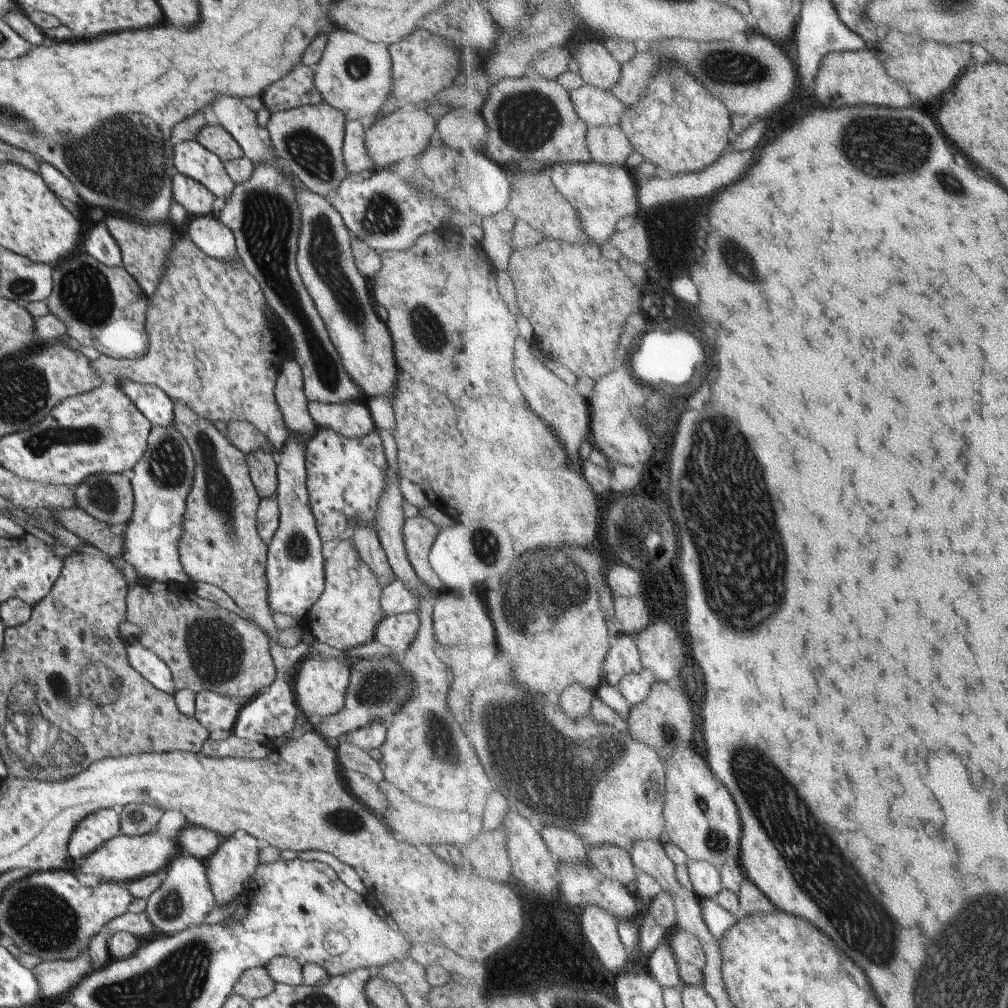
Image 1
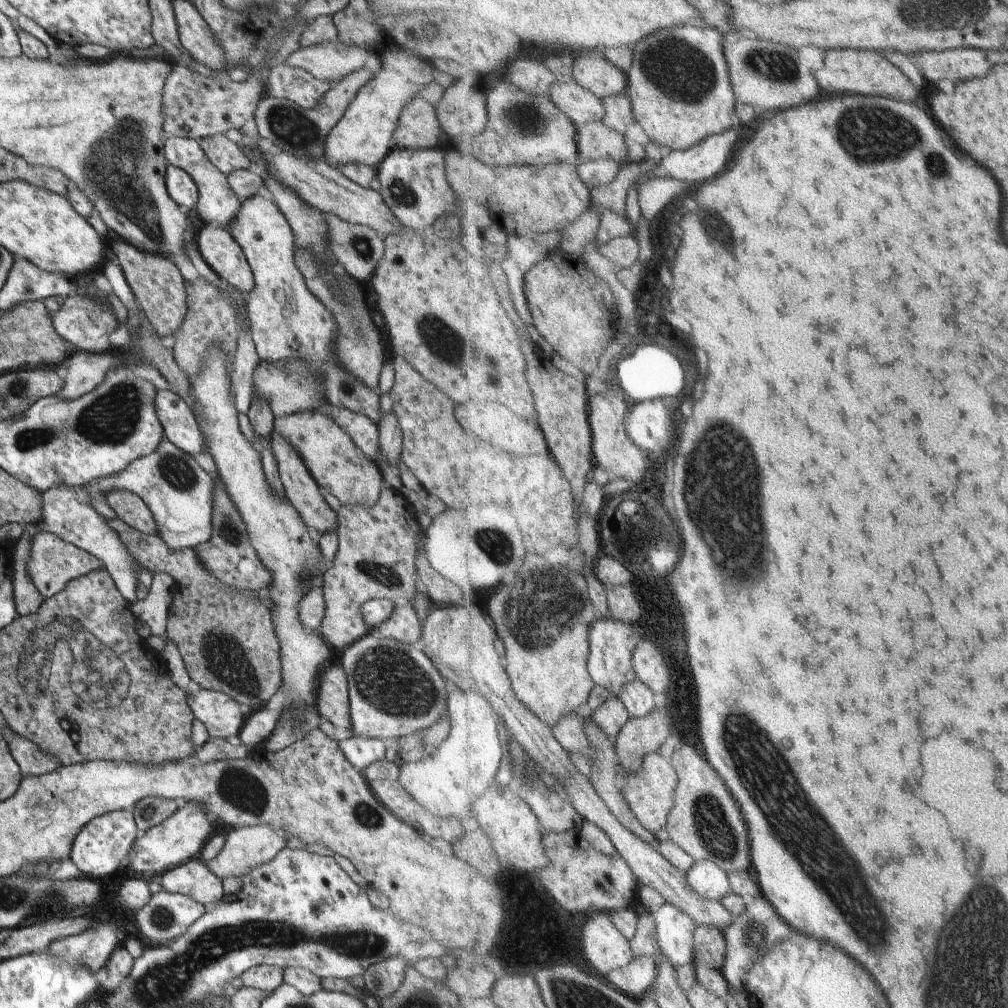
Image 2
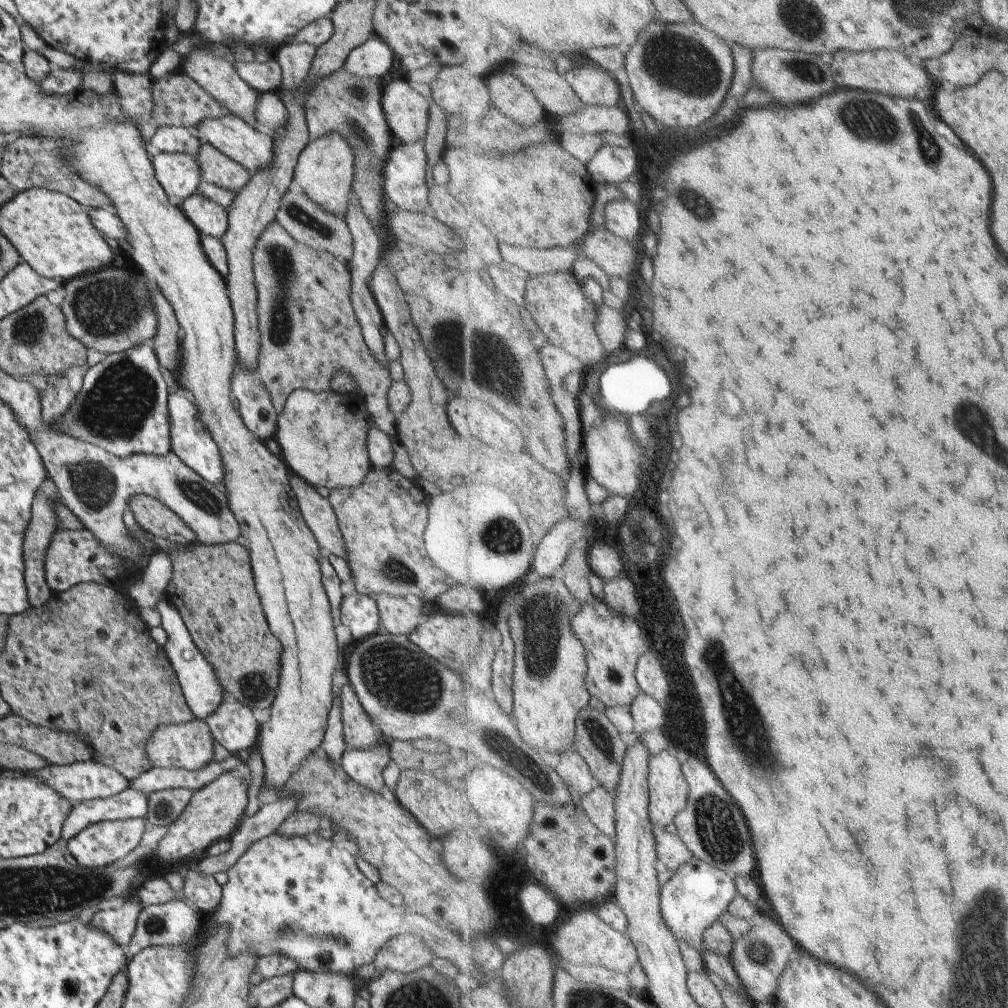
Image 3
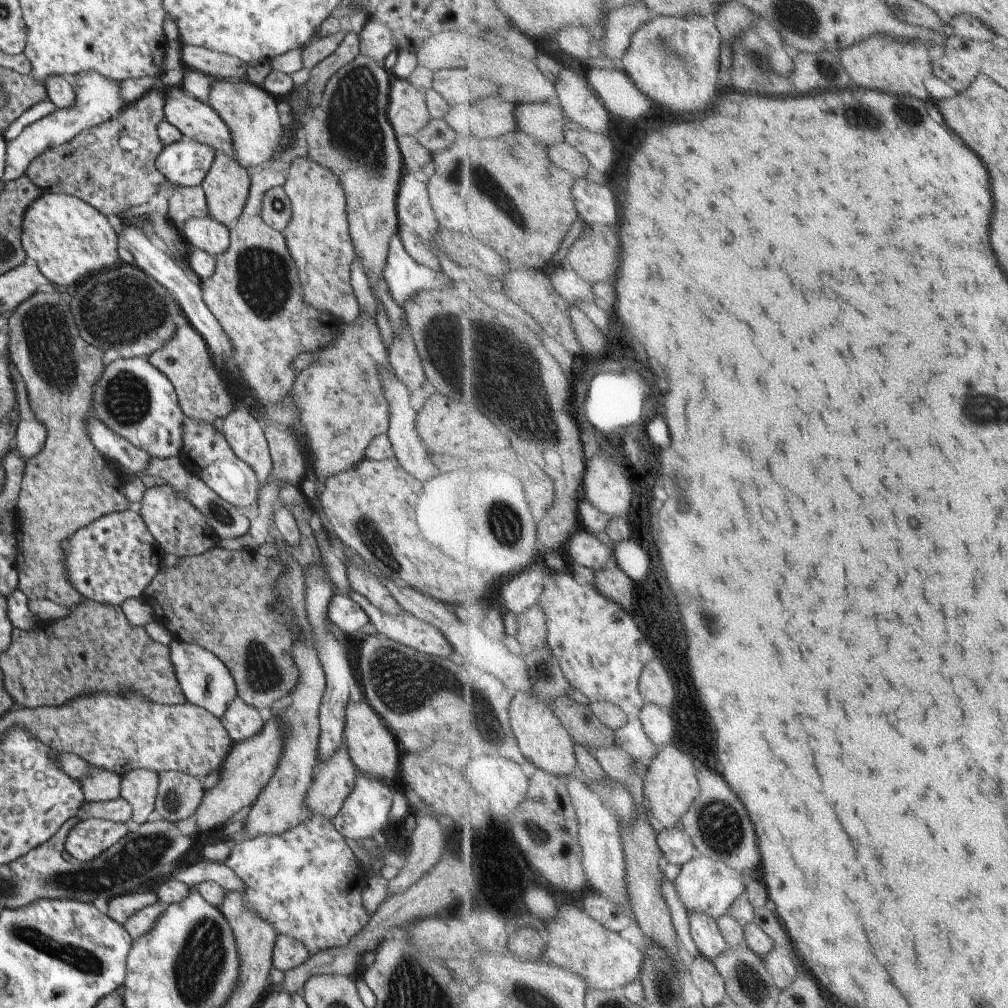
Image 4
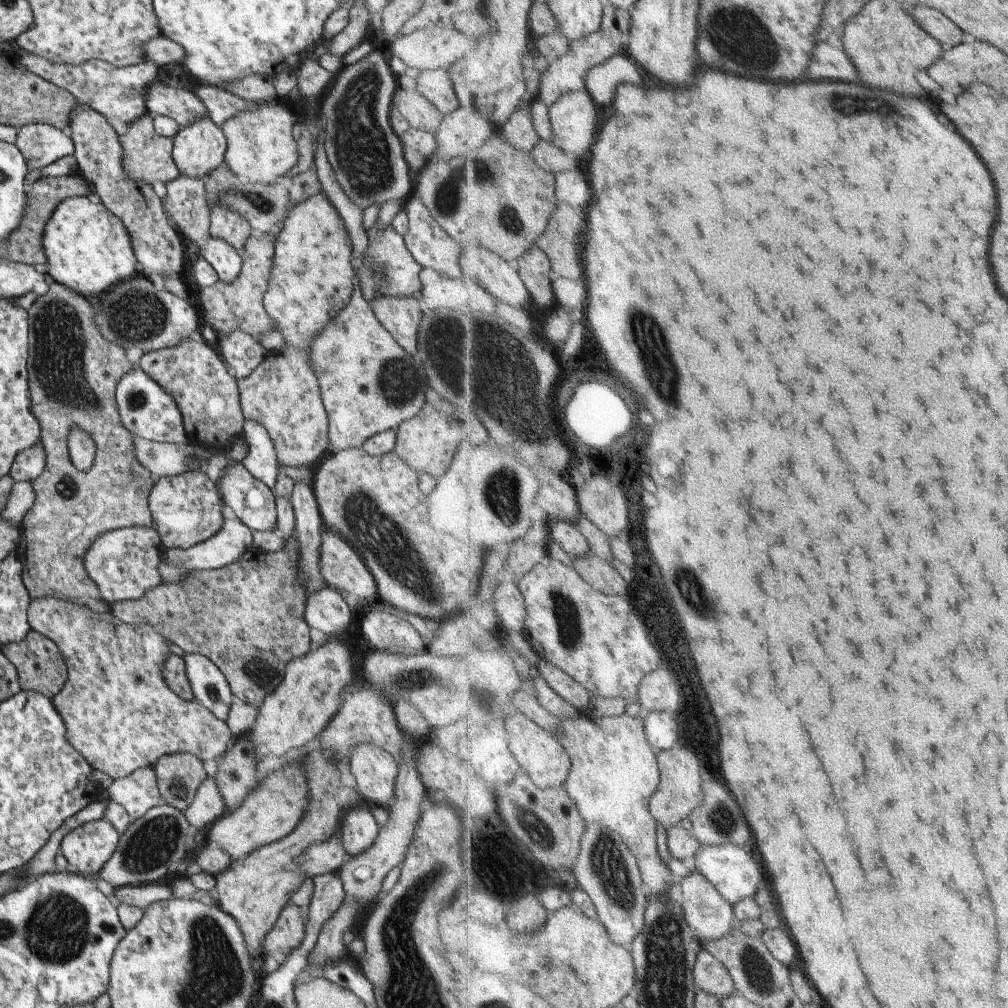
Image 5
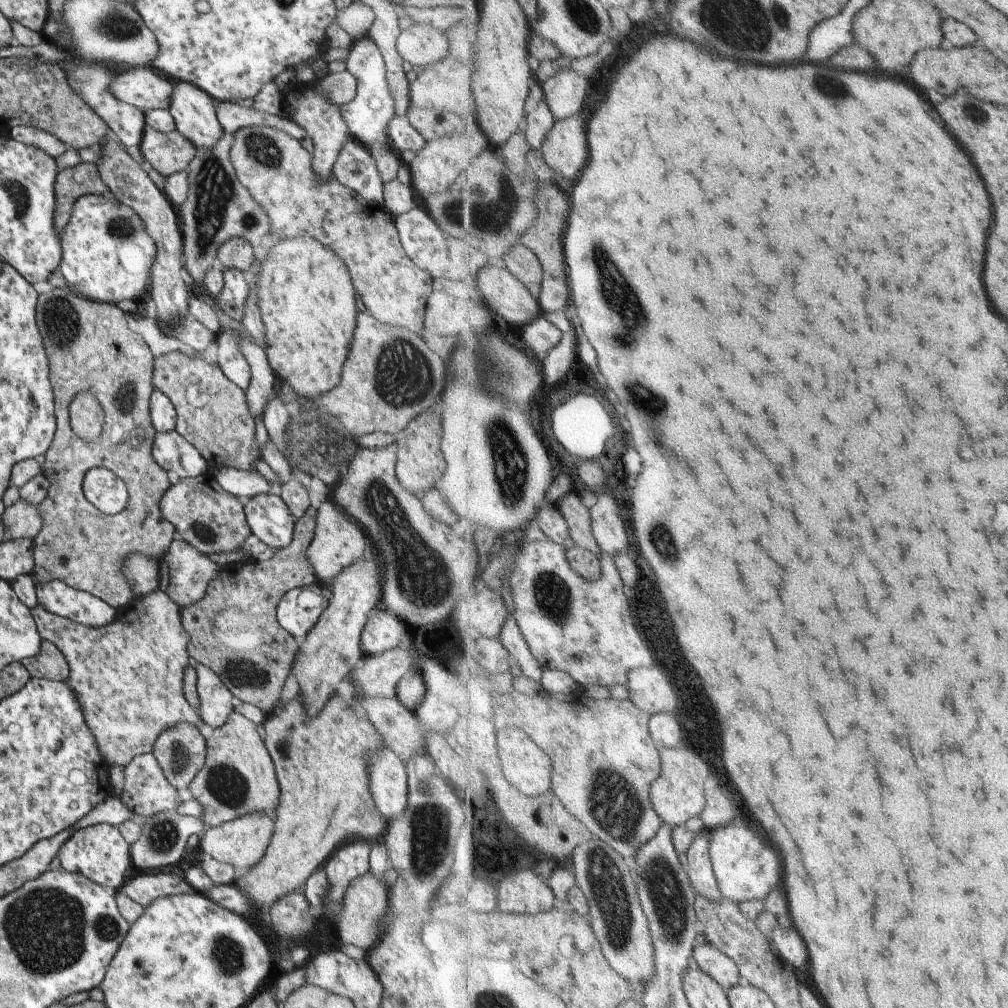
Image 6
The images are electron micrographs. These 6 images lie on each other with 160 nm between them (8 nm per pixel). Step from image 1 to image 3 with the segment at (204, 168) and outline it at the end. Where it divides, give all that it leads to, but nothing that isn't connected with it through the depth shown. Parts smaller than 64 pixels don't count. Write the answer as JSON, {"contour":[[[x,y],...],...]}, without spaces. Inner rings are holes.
{"contour":[[[163,125],[157,127],[149,138],[148,147],[152,152],[183,153],[195,157],[200,143],[193,130]],[[193,193],[184,198],[180,209],[192,222],[199,237],[209,235],[220,239],[227,230],[226,208],[209,200],[201,193]]]}

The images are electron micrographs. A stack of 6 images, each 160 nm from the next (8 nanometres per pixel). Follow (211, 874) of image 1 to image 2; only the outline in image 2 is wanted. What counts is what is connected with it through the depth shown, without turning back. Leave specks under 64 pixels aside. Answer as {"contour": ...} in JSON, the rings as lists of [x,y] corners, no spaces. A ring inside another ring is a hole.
{"contour":[[[235,827],[225,836],[218,855],[208,860],[205,866],[220,882],[229,877],[241,878],[252,868],[271,860],[276,852],[285,847],[286,841],[285,831],[281,833],[280,831],[274,831],[271,827]]]}

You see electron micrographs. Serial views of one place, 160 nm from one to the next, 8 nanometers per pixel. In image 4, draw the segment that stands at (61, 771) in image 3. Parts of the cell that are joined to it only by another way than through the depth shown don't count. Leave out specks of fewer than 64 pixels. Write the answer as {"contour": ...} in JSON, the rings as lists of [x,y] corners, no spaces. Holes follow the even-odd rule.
{"contour":[[[90,765],[88,771],[75,780],[87,802],[105,802],[120,796],[121,777],[104,768]]]}

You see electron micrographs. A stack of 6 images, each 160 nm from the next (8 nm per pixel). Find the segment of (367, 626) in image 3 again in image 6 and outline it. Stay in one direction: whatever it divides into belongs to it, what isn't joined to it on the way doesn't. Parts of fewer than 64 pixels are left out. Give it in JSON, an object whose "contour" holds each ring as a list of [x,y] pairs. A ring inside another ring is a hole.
{"contour":[[[317,582],[303,588],[292,588],[277,603],[276,619],[279,626],[301,644],[327,604]]]}

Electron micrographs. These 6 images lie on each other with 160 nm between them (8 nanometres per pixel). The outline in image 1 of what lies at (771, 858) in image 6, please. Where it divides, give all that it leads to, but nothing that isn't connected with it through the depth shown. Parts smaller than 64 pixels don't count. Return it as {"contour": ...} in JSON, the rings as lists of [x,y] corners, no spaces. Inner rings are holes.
{"contour":[[[690,861],[687,869],[697,897],[715,898],[724,889],[721,870],[714,864],[707,861]],[[665,938],[656,948],[656,951],[648,960],[648,968],[654,976],[654,980],[663,988],[684,988],[685,984],[683,984],[681,976],[679,976],[678,961],[675,959],[675,954],[673,954],[671,946],[669,946],[669,941],[668,938]]]}

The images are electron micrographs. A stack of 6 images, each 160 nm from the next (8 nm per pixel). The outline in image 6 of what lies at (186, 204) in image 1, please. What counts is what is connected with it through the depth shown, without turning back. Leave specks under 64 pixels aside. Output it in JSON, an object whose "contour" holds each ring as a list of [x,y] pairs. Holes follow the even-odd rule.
{"contour":[[[185,81],[172,82],[174,90],[172,91],[168,111],[174,120],[174,130],[183,136],[186,141],[189,141],[197,150],[210,149],[222,137],[222,128],[214,113],[213,99],[206,92]]]}

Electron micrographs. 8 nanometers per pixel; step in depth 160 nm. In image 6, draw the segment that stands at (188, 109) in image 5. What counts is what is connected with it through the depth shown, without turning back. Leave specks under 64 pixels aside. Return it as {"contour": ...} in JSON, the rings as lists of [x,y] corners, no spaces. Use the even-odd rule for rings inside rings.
{"contour":[[[135,67],[117,72],[108,91],[142,113],[170,108],[173,82],[153,68]]]}

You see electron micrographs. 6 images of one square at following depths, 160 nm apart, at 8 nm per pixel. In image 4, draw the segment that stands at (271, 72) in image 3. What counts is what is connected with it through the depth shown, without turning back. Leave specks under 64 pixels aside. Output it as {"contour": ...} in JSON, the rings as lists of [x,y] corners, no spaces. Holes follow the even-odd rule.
{"contour":[[[182,45],[180,62],[182,66],[212,78],[241,80],[246,76],[246,66],[243,61],[228,54],[216,53],[205,47]]]}

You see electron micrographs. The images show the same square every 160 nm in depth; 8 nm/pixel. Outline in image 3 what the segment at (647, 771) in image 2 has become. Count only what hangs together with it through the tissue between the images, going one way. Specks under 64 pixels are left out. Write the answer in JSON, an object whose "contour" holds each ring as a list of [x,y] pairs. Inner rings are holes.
{"contour":[[[669,748],[652,755],[649,763],[649,816],[654,828],[674,824],[679,813],[686,809],[690,796],[682,763]]]}

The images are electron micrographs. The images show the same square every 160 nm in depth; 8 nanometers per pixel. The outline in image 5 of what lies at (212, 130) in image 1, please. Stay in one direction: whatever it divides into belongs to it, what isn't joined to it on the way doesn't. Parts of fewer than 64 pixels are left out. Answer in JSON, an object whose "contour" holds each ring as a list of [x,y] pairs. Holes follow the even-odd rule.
{"contour":[[[219,203],[210,206],[208,234],[223,239],[237,252],[242,252],[246,238],[251,234],[248,222],[240,217],[231,207]]]}

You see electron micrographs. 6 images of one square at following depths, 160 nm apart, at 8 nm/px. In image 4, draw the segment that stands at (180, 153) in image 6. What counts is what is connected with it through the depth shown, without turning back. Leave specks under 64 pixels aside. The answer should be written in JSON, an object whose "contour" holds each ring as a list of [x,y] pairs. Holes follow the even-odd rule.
{"contour":[[[155,81],[140,97],[123,106],[109,120],[82,130],[65,144],[46,148],[31,160],[23,175],[45,193],[79,197],[109,220],[117,219],[123,209],[137,208],[147,200],[159,196],[167,185],[167,180],[157,172],[154,165],[156,156],[164,147],[156,135],[157,123],[164,118],[164,92],[165,87],[161,81]]]}

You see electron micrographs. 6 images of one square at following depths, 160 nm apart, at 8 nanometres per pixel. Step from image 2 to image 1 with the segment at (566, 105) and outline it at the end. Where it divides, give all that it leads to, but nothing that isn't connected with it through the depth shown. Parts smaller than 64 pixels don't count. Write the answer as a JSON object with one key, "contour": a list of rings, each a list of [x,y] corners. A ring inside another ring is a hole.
{"contour":[[[585,83],[570,94],[580,117],[588,126],[614,127],[621,125],[623,114],[628,112],[615,92]]]}

